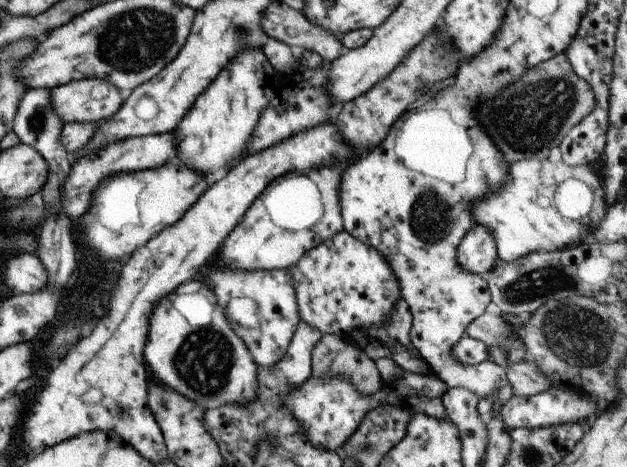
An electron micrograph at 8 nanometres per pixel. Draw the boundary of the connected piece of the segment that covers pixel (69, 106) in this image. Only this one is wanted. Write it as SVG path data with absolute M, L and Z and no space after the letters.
M88 78L74 80L50 90L50 107L62 123L96 123L108 121L120 109L126 94L114 87L108 79Z

